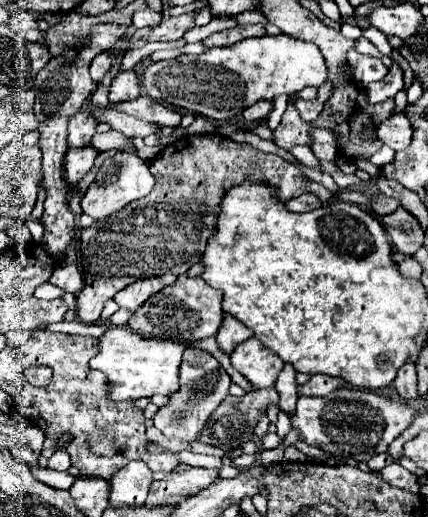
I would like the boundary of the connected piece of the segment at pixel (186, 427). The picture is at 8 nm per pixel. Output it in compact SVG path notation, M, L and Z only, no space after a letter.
M196 348L186 350L180 366L180 390L172 394L168 406L156 412L154 426L160 428L160 432L168 438L182 438L188 442L198 440L200 430L206 426L212 410L216 410L216 406L228 396L228 388L230 388L230 376L212 354Z

